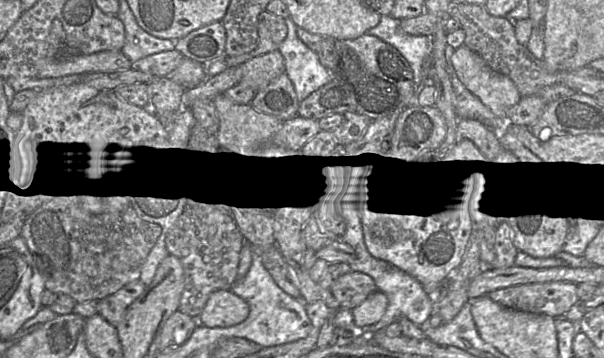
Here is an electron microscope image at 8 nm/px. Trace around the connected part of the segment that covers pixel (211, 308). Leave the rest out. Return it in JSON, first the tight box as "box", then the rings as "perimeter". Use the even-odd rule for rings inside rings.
{"box":[198,290,249,328],"perimeter":[[[217,290],[209,296],[198,321],[209,328],[230,327],[246,320],[249,312],[249,304],[232,290]]]}

